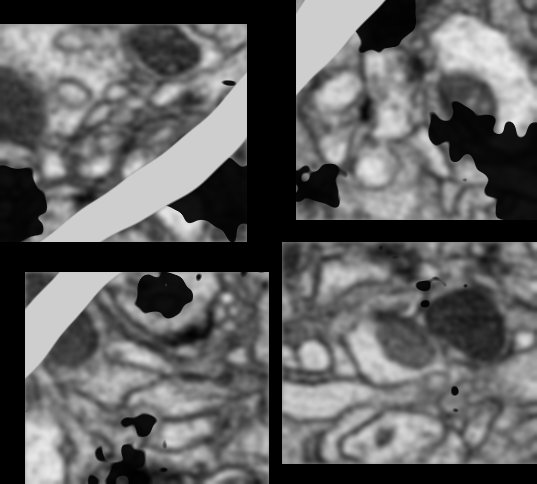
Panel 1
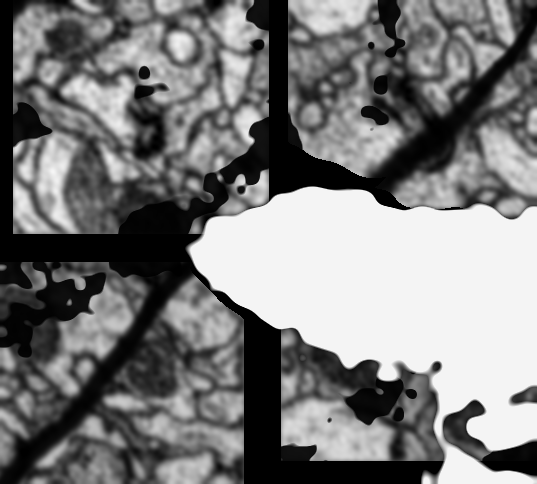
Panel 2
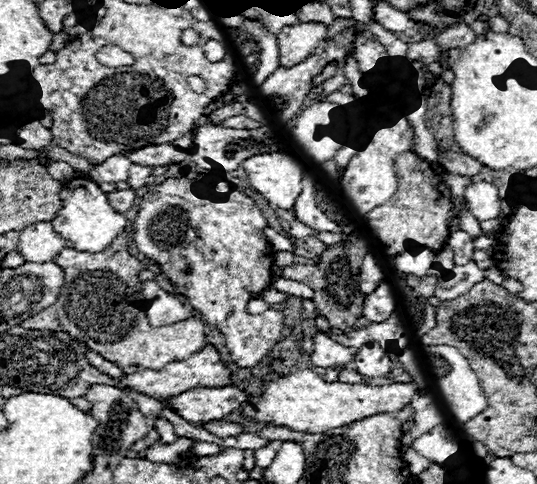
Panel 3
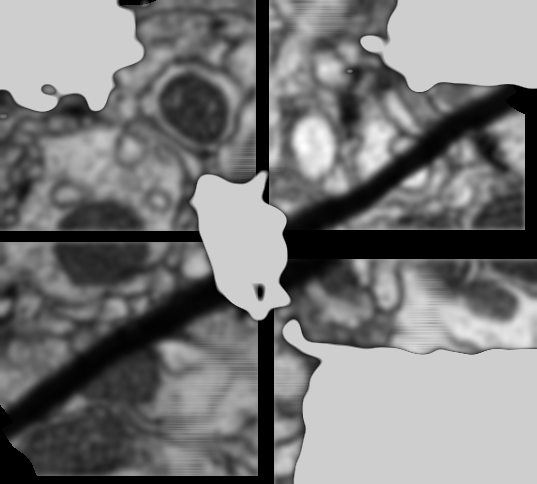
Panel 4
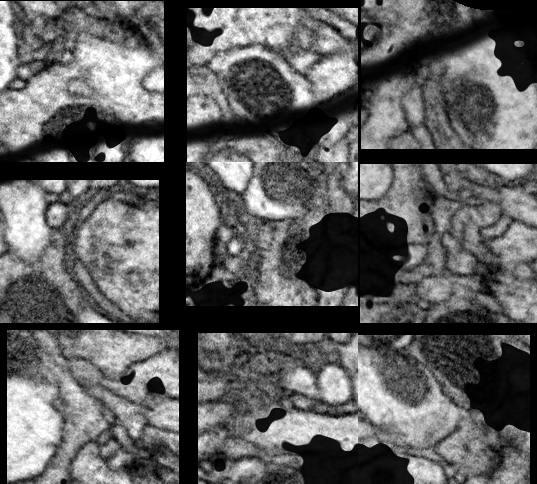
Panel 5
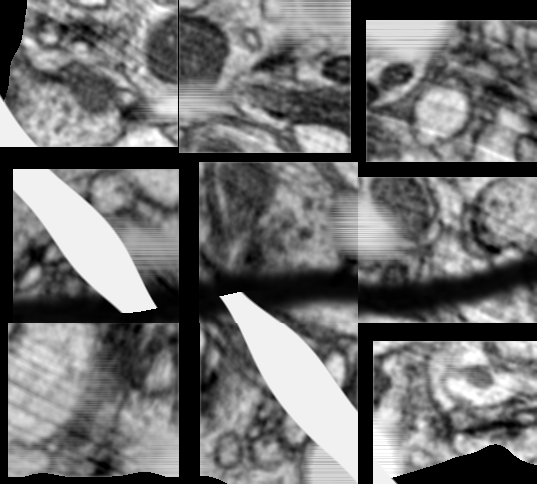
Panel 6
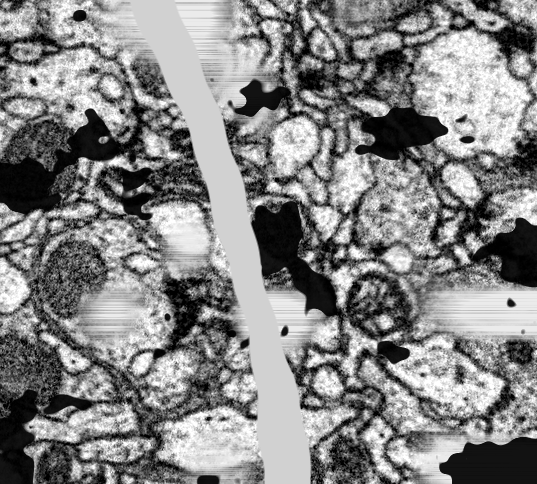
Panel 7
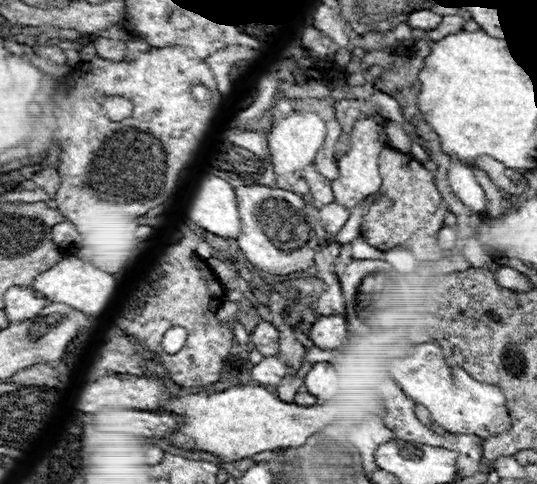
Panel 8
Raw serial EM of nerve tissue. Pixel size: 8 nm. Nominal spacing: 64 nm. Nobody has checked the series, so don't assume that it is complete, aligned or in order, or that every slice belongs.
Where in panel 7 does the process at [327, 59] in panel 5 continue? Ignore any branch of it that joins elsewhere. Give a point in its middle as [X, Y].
[250, 52]

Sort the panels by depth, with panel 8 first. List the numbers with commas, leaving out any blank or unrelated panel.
8, 7, 6, 3, 4, 5, 1, 2

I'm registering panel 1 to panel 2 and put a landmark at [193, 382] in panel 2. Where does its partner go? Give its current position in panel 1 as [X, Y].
[209, 32]

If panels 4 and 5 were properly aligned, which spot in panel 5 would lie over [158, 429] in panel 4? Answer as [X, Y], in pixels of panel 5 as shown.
[67, 365]

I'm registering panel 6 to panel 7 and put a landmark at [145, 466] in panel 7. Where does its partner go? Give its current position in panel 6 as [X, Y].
[236, 337]

